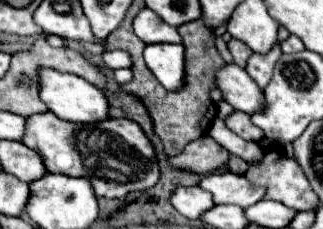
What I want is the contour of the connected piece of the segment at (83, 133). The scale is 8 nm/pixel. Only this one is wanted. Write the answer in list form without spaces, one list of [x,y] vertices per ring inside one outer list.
[[[39,112],[27,118],[25,146],[35,150],[47,172],[89,178],[97,196],[121,198],[135,190],[147,190],[159,180],[155,150],[137,122],[127,118],[107,118],[97,124],[69,124],[53,112]]]

